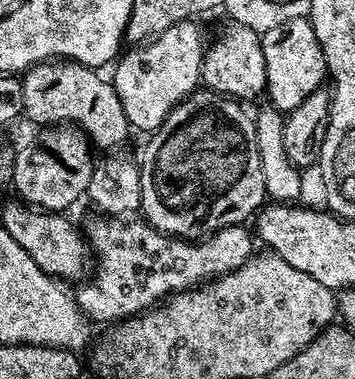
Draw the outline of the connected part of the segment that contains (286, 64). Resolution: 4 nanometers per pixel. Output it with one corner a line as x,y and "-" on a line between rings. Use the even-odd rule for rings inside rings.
307,18
288,19
285,23
276,23
267,32
261,34
262,57
266,57
266,99
281,113
298,109
310,93
321,90
326,83
326,68
322,45
314,37
314,29

